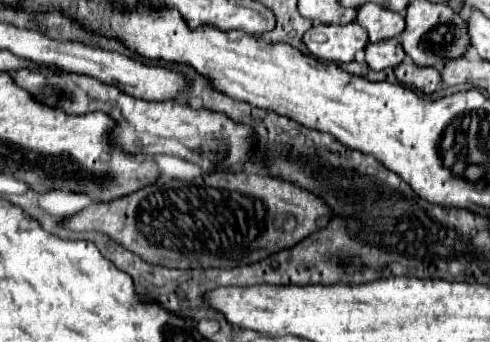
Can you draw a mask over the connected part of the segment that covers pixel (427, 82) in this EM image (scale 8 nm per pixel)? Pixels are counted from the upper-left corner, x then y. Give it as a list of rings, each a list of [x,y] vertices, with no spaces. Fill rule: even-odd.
[[[409,60],[401,62],[395,68],[395,76],[397,76],[397,80],[401,84],[417,88],[423,94],[435,92],[437,84],[441,82],[441,76],[439,76],[439,72],[435,68],[431,68],[431,66],[417,66],[417,64],[409,62]]]

